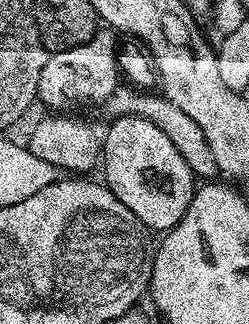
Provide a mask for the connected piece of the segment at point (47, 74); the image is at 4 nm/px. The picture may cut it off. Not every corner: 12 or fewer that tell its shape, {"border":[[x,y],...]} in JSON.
{"border":[[117,35],[49,53],[36,96],[49,111],[102,105],[121,82]]}

